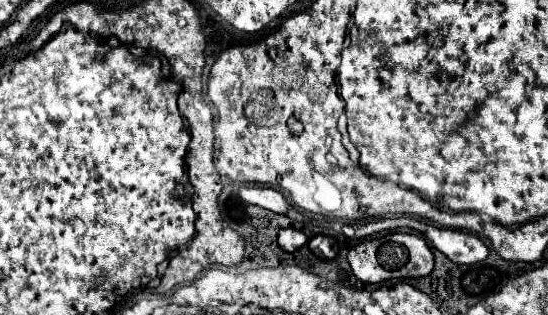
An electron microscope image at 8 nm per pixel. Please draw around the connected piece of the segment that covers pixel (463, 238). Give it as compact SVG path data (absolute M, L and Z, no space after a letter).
M428 227L426 237L430 243L458 265L472 265L488 257L488 247L468 231L452 231L446 227Z

